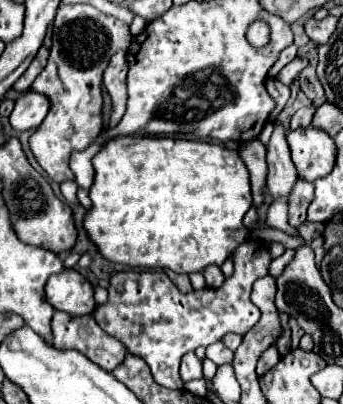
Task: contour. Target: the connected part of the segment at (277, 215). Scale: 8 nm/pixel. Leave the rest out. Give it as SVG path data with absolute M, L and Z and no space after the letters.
M277 198L277 200L271 202L267 216L265 216L265 224L271 226L271 228L283 230L289 236L299 236L299 230L287 224L287 200L285 198Z

